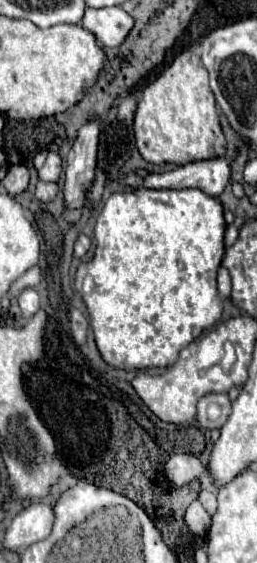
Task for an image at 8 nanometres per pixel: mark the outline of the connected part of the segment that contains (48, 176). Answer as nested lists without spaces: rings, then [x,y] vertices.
[[[49,151],[45,165],[39,169],[39,179],[57,181],[61,175],[61,157],[55,151]]]

